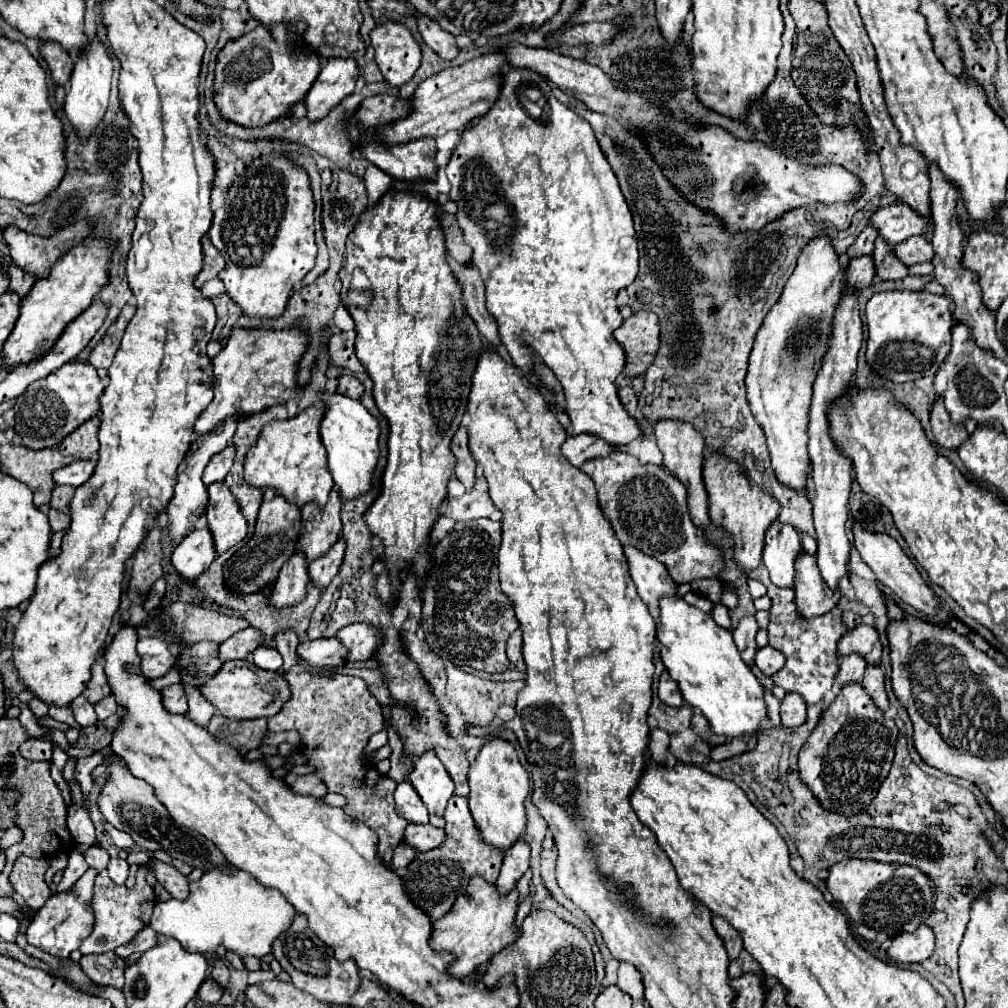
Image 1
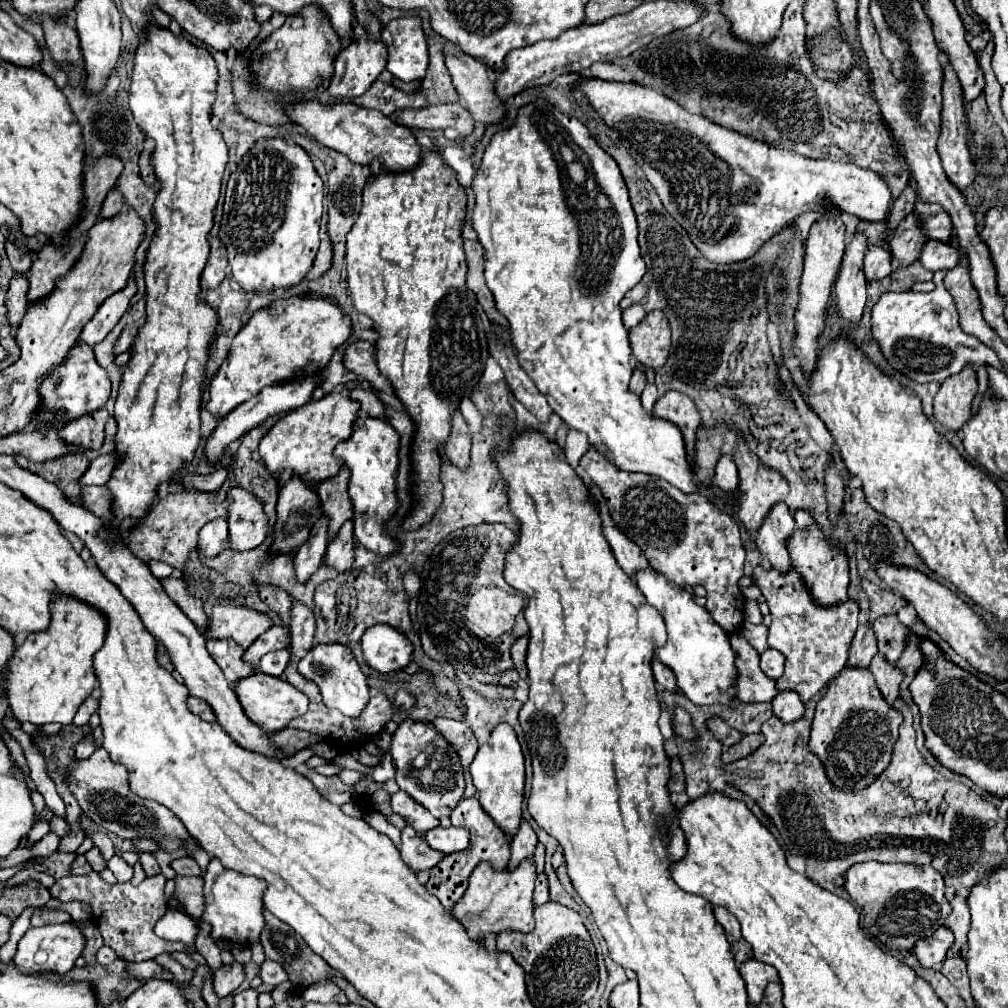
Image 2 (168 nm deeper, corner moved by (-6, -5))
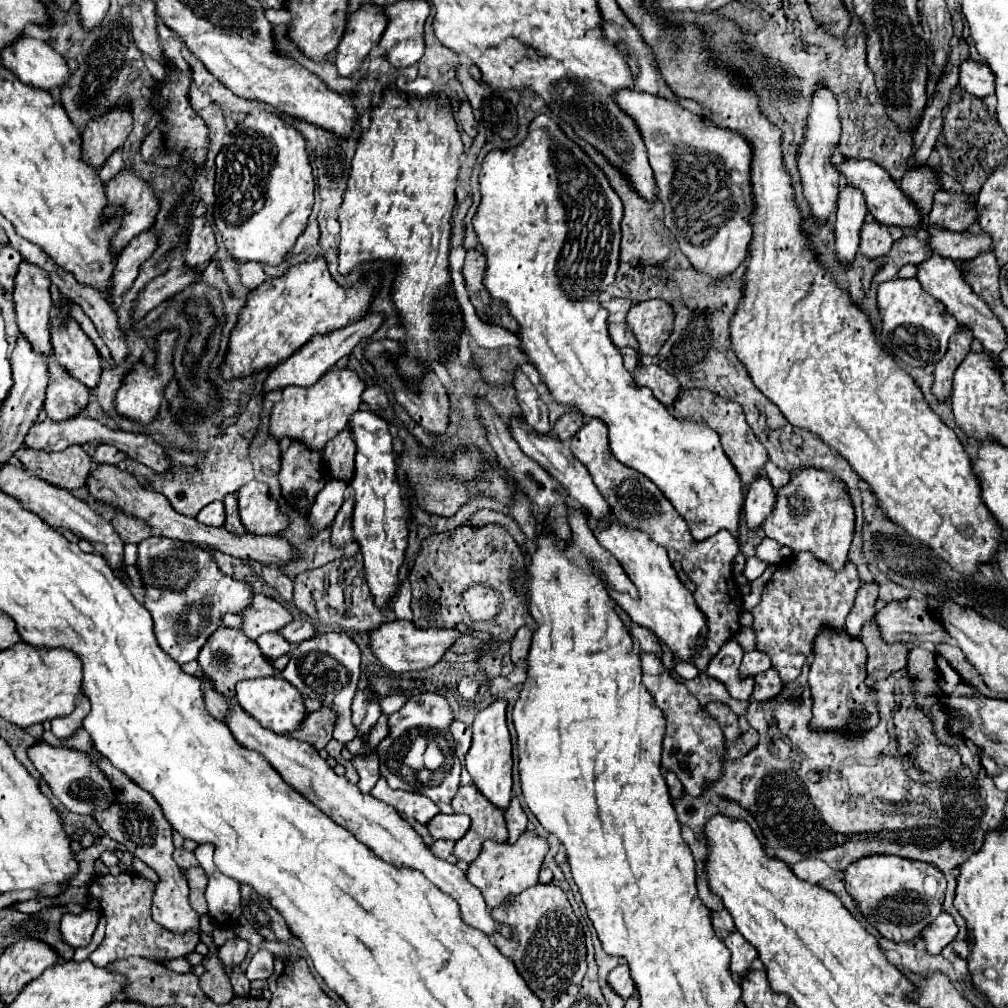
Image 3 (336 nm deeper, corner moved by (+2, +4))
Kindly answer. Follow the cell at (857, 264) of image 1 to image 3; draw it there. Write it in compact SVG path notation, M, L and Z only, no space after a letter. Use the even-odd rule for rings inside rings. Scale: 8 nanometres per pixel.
M872 222L872 224L862 226L860 252L868 260L876 260L878 256L886 256L886 252L890 252L890 248L892 248L892 242L894 242L892 234L884 224Z

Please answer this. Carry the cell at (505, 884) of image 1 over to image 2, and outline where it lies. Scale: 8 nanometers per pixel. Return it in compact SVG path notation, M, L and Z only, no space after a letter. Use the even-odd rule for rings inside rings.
M522 821L518 833L512 837L512 855L510 855L508 871L514 871L522 859L532 857L534 849L536 849L536 843L538 843L538 839L536 839L534 829L530 827L528 821Z

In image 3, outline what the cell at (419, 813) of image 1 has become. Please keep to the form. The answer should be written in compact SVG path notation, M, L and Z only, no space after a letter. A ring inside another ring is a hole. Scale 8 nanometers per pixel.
M380 776L380 780L376 782L376 786L370 790L370 794L390 806L394 806L400 814L408 816L408 818L416 818L420 824L428 824L440 810L438 806L422 796L422 794L414 794L414 792L404 792L404 790L392 790L386 784L386 778Z

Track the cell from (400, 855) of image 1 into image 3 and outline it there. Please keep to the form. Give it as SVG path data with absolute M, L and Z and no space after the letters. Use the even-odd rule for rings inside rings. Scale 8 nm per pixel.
M436 840L434 844L430 844L430 852L434 852L434 856L438 856L442 860L448 860L450 858L452 848L454 848L454 842L452 840Z

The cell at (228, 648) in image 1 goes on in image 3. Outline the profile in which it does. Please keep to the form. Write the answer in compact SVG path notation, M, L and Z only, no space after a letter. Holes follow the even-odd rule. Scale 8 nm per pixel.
M294 618L290 624L286 624L286 628L280 628L278 634L284 636L290 644L300 644L302 640L312 638L316 634L316 630L314 630L314 626L310 622Z

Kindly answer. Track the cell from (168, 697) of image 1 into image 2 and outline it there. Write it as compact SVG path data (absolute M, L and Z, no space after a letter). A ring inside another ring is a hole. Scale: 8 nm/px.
M190 697L188 705L190 705L190 711L196 713L196 715L200 715L202 719L206 719L206 721L216 721L216 715L214 715L212 707L210 707L206 701L196 699L196 697Z

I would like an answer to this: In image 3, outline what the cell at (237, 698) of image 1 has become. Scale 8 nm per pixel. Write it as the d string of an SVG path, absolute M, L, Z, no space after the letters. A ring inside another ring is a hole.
M276 676L238 682L236 684L236 700L264 728L268 728L268 730L272 730L276 734L288 734L288 732L296 730L298 724L302 722L302 718L306 716L306 710L304 710L300 692L288 680L276 678Z

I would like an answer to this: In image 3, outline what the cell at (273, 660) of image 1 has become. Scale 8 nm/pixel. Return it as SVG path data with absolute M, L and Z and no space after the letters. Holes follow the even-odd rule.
M266 632L262 634L258 640L256 640L258 648L262 650L262 654L268 658L268 660L276 660L278 656L284 656L284 654L290 654L292 652L292 644L286 642L282 636L278 636L276 632Z

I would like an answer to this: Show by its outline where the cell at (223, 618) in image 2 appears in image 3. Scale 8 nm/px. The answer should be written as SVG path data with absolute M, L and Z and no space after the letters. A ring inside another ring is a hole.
M254 594L250 608L244 608L240 616L244 620L240 630L250 640L256 640L264 632L274 632L292 620L292 614L286 610L286 606L264 594Z

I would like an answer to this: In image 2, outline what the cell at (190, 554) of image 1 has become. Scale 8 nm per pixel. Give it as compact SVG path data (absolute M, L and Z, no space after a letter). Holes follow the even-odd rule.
M218 517L206 523L204 529L200 529L198 549L202 549L206 555L218 555L224 551L226 541L228 541L228 523L226 517Z

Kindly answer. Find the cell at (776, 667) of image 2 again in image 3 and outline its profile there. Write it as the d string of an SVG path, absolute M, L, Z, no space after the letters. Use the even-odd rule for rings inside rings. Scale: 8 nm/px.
M752 650L746 652L742 658L742 666L740 666L740 674L742 676L758 676L760 672L766 672L770 668L770 660L764 656L764 652Z

